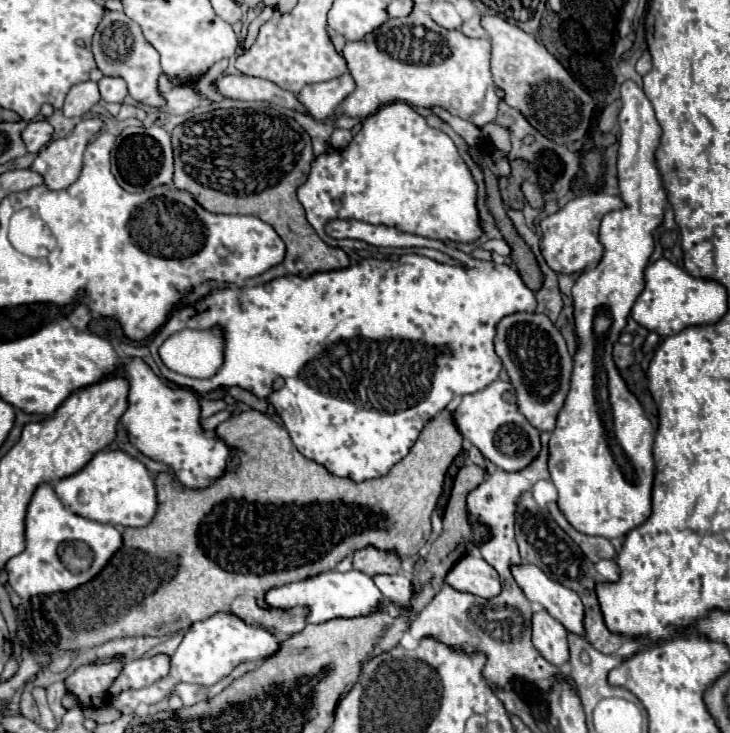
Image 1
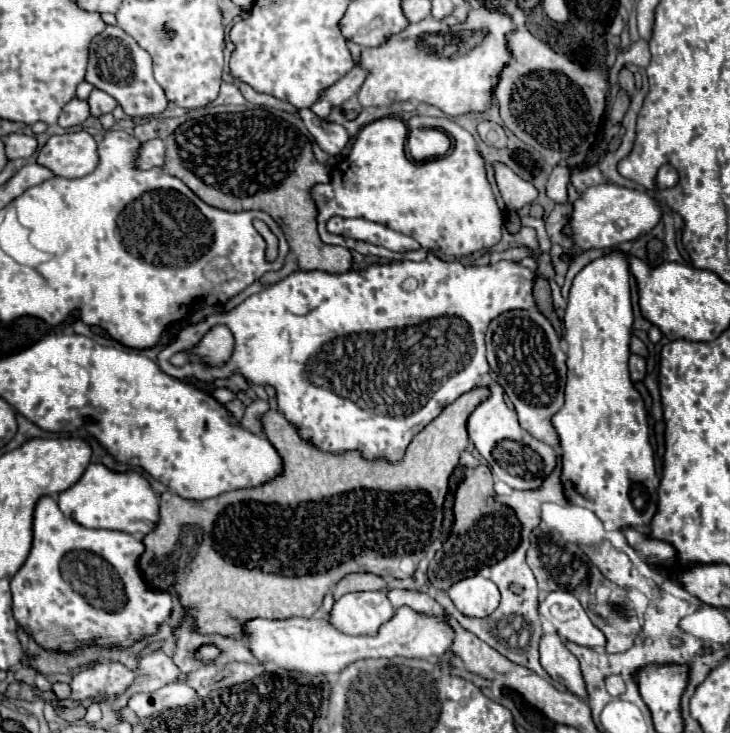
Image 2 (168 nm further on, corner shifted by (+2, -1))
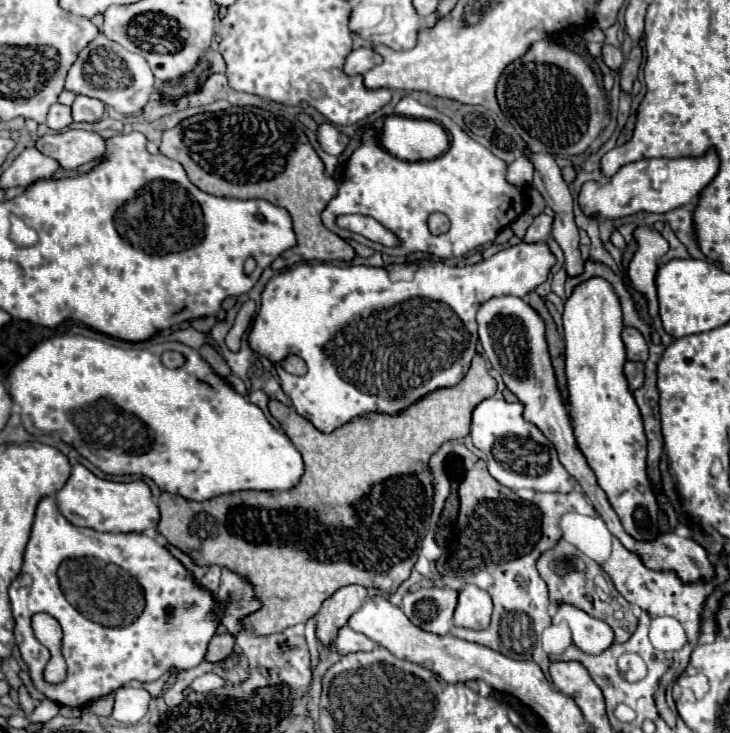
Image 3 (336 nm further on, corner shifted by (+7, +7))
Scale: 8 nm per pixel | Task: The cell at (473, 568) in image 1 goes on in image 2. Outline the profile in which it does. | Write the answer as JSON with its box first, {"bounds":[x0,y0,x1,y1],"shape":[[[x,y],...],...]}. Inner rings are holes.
{"bounds":[450,574,500,618],"shape":[[[480,574],[454,584],[450,588],[450,598],[456,608],[470,618],[486,618],[500,604],[500,592],[496,584]]]}

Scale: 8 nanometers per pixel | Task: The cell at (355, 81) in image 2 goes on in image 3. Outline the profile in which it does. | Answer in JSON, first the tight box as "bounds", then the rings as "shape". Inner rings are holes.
{"bounds":[343,48,381,76],"shape":[[[359,48],[359,50],[353,50],[349,56],[347,56],[347,62],[345,62],[345,68],[343,72],[349,74],[349,76],[355,76],[355,74],[365,74],[369,68],[381,64],[381,56],[375,52],[375,50],[367,50],[367,48]]]}

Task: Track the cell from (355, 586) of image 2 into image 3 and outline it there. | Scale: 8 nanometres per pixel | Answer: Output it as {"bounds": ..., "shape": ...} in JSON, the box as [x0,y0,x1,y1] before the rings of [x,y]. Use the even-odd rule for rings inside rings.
{"bounds":[317,584,367,644],"shape":[[[349,584],[331,594],[321,610],[317,612],[317,636],[325,644],[325,640],[333,640],[333,632],[347,624],[347,618],[361,606],[361,600],[367,598],[367,588],[359,584]]]}

